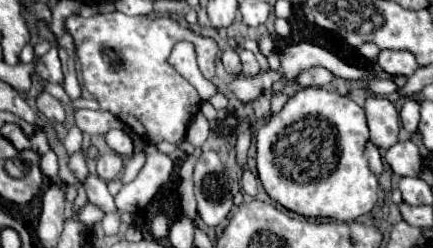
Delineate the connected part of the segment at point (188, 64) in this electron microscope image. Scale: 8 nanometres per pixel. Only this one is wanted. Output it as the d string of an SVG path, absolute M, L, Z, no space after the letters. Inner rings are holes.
M177 43L167 61L177 73L181 73L199 91L201 99L209 99L211 95L217 93L215 85L201 75L195 59L195 49L191 43Z

